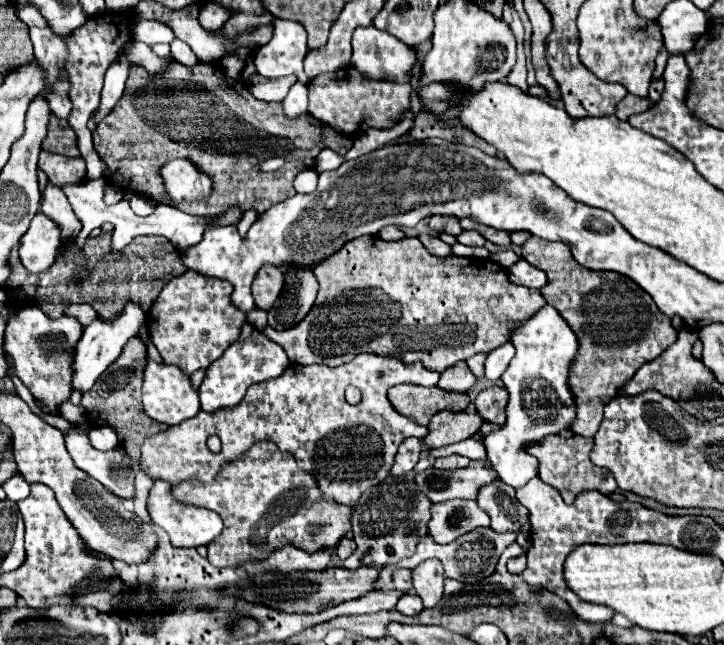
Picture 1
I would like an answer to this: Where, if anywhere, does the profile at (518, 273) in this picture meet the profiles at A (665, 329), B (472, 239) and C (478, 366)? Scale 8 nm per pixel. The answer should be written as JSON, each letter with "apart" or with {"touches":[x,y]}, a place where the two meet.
{"A":{"touches":[540,269]},"B":"apart","C":"apart"}

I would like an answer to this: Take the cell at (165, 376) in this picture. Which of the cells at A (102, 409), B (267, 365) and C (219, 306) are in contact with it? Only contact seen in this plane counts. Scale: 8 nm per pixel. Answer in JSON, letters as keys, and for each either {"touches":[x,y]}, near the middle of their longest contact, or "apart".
{"A":{"touches":[142,402]},"B":{"touches":[199,400]},"C":{"touches":[178,367]}}

